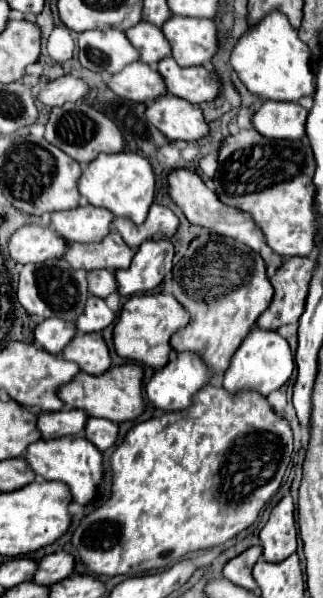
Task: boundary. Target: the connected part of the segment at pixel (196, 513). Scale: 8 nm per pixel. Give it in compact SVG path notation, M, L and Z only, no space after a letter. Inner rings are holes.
M205 385L201 391L195 393L193 405L179 413L165 413L161 417L147 419L143 423L137 423L123 439L123 443L113 451L109 467L111 467L111 497L103 503L99 503L91 513L87 513L81 519L81 525L75 529L71 537L71 545L77 549L81 563L87 571L103 577L115 577L115 575L139 575L145 571L167 567L179 559L183 559L187 553L209 549L215 545L223 545L225 541L233 539L237 533L247 529L255 523L259 511L263 505L271 499L271 495L279 489L281 479L285 475L285 469L289 465L293 453L293 435L289 429L289 423L273 413L265 397L255 397L253 393L243 393L243 397L227 397L227 391L215 385Z

